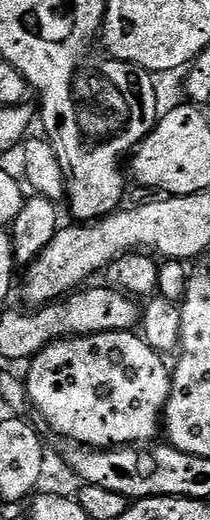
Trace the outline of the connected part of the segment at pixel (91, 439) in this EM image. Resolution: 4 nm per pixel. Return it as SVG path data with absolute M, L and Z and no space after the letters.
M134 330L52 340L29 361L30 369L24 372L26 395L32 408L42 415L43 422L56 435L67 436L67 441L95 450L146 446L159 439L170 393L172 372L162 360L165 360L163 353L148 346L148 342Z

